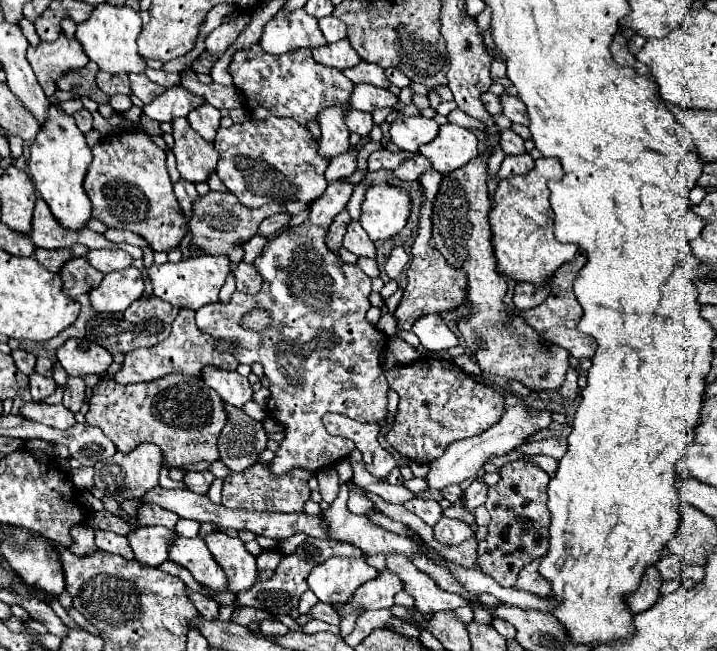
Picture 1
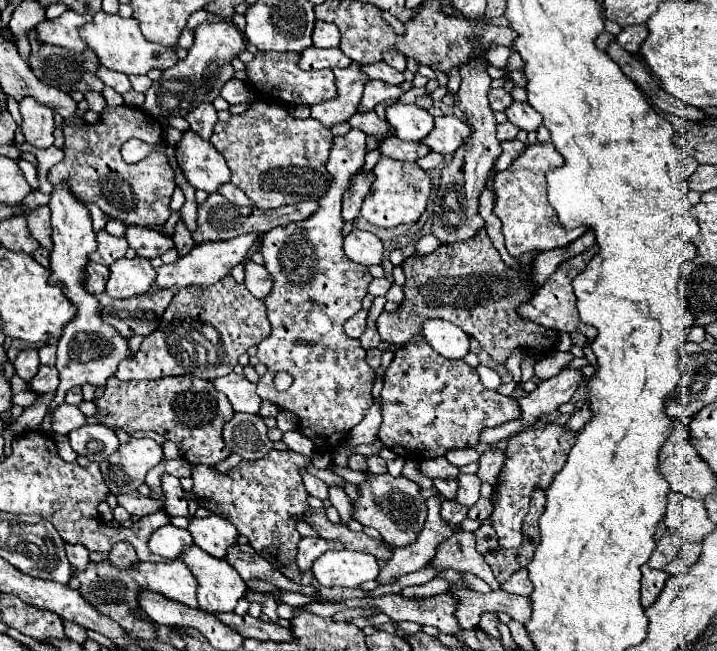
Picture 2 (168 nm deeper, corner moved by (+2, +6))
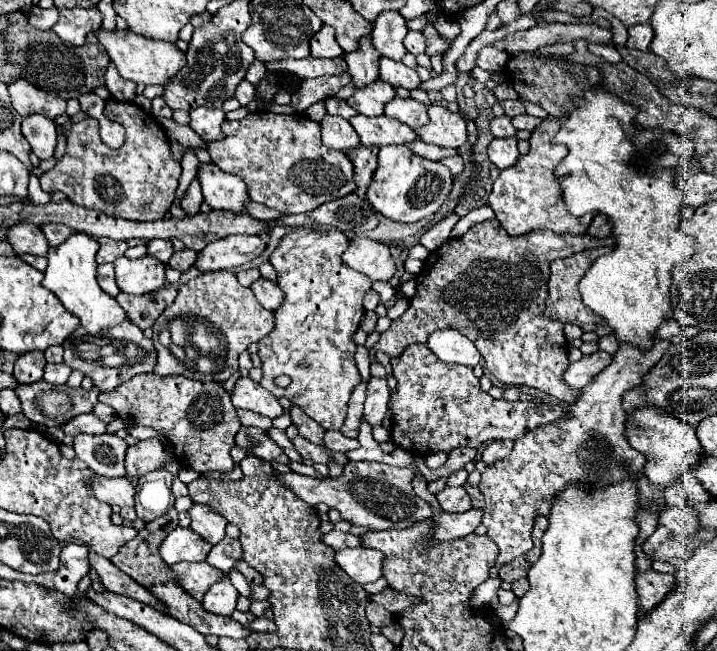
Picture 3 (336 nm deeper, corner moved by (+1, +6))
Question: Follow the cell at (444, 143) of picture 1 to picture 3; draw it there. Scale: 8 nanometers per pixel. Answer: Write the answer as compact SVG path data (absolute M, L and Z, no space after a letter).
M429 105L427 107L429 123L415 133L425 143L433 143L439 147L461 147L467 141L467 123L461 113L453 113L443 105Z

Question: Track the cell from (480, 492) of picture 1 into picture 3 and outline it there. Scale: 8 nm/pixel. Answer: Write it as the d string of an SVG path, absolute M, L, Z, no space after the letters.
M493 441L493 443L489 443L489 445L485 447L485 451L481 453L481 459L483 459L487 465L491 465L491 463L503 459L505 455L509 455L511 449L513 449L513 441Z

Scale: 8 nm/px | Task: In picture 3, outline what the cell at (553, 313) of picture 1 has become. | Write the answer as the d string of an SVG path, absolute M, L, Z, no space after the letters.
M597 247L597 249L587 249L587 251L581 251L577 255L571 255L569 259L559 259L559 261L553 261L551 263L551 279L549 279L549 297L547 297L547 309L545 309L545 315L555 319L555 321L561 321L561 323L575 323L579 325L583 331L595 331L599 337L601 335L607 335L611 333L609 325L605 325L605 321L601 321L593 311L589 311L581 299L581 293L579 293L579 279L585 275L585 271L593 265L593 261L605 253L609 253L611 249L609 247Z

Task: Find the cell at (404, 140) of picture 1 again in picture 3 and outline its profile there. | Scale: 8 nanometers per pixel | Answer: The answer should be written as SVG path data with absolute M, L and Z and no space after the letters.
M395 97L393 101L389 101L385 105L385 115L399 119L401 123L405 123L405 125L409 125L413 129L421 127L421 125L425 125L425 121L429 121L425 105L411 99L411 97L407 97L407 99Z

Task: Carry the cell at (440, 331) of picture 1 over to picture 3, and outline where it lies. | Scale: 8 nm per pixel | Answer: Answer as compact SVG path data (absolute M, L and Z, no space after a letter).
M443 329L435 331L429 337L427 347L445 363L457 363L457 365L467 365L475 367L481 359L479 351L475 349L473 341L469 341L465 335L461 335L455 329Z

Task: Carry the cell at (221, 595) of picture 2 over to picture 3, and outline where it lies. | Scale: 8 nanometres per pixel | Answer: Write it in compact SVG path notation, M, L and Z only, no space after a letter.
M225 577L223 581L215 583L203 597L203 607L209 611L209 613L215 613L215 615L223 615L223 617L229 617L233 611L235 611L235 603L237 603L237 589L231 585L231 579Z

